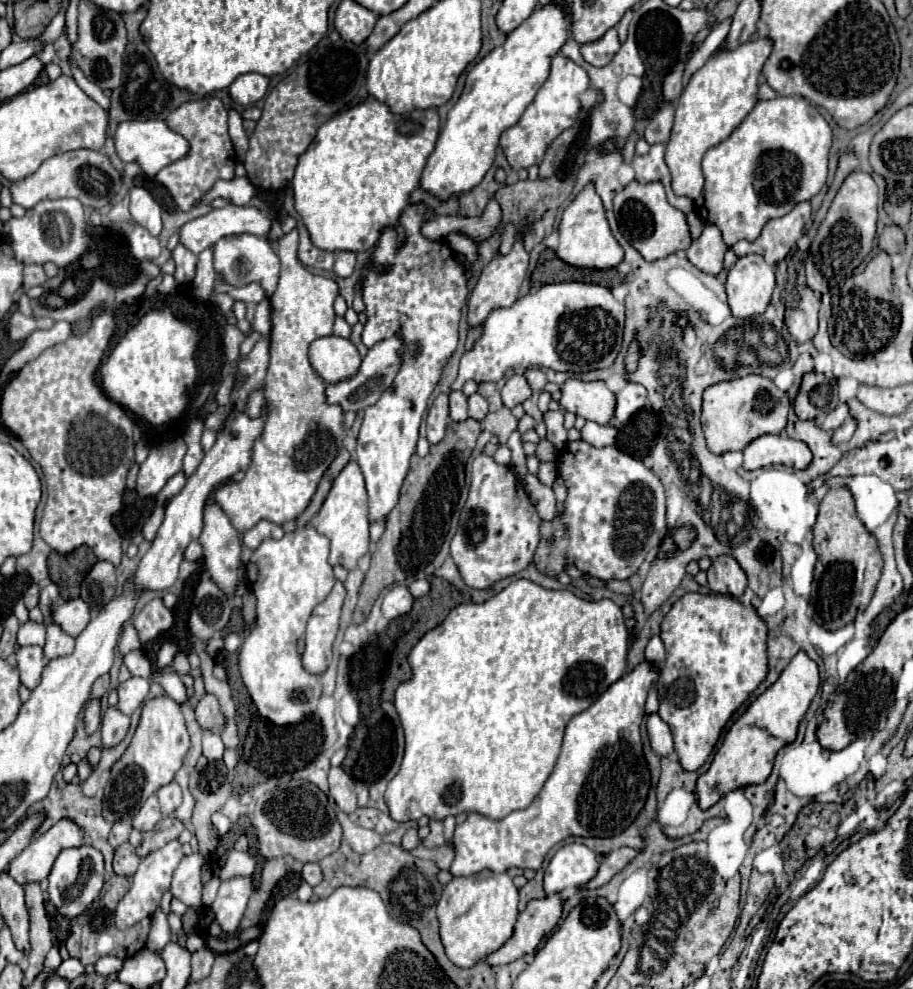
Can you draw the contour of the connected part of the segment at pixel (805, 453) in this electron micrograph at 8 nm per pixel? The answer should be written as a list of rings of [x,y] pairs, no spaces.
[[[764,434],[750,442],[742,454],[746,470],[758,470],[770,464],[784,464],[804,470],[812,462],[810,448],[800,440],[788,438],[786,434]]]

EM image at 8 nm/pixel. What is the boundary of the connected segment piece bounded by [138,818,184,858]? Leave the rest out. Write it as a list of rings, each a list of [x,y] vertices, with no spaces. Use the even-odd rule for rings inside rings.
[[[174,818],[174,824],[170,826],[170,828],[156,828],[156,830],[150,830],[150,832],[144,832],[144,840],[142,840],[142,844],[140,844],[140,848],[138,848],[138,856],[146,856],[146,854],[150,854],[152,850],[156,850],[156,848],[160,848],[160,846],[164,846],[166,842],[170,842],[170,840],[174,840],[174,838],[178,838],[180,836],[180,832],[184,830],[184,824],[180,822],[180,820],[176,820]]]

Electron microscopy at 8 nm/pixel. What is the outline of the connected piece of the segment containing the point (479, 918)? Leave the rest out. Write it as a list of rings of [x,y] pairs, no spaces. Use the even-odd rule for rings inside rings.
[[[482,870],[466,878],[452,878],[442,890],[436,906],[436,916],[440,922],[440,936],[448,958],[460,968],[470,968],[478,960],[484,960],[488,954],[496,952],[512,936],[518,918],[518,888],[512,884],[512,878],[506,872],[496,874],[492,870]]]

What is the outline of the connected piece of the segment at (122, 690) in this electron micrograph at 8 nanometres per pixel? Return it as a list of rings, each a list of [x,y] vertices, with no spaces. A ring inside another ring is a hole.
[[[128,678],[126,682],[118,684],[118,710],[124,714],[132,714],[136,708],[140,708],[150,692],[150,682],[146,678]]]

